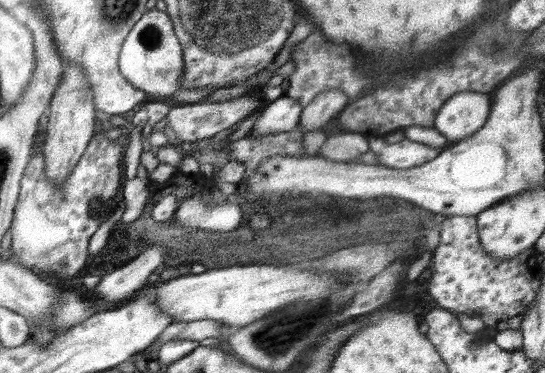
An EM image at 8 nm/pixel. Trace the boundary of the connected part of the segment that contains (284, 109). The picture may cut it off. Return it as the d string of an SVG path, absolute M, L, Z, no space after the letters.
M285 95L265 105L257 115L249 136L264 136L291 131L301 123L303 105Z

